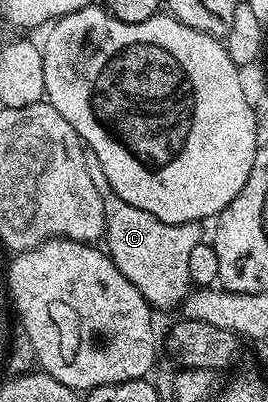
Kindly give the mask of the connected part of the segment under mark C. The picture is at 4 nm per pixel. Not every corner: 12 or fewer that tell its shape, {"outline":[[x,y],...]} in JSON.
{"outline":[[104,198],[106,254],[148,306],[190,294],[201,224]]}

